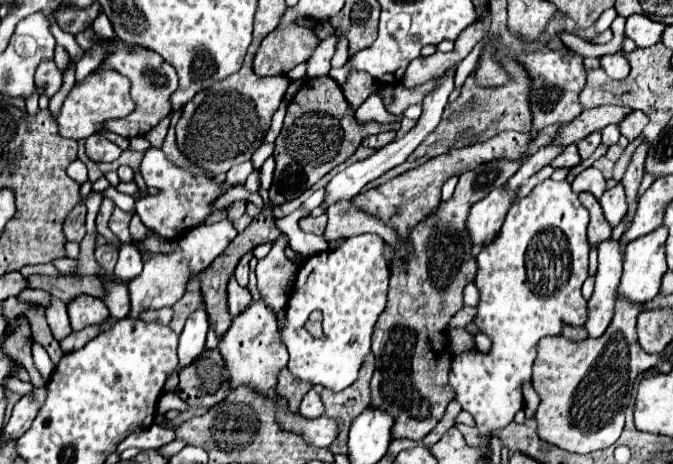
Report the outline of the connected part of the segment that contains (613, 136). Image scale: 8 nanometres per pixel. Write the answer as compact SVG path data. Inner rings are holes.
M615 124L606 126L603 130L601 130L602 144L607 147L618 143L620 136L621 133L619 128Z

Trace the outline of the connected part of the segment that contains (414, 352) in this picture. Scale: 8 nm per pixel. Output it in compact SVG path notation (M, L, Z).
M495 160L459 176L453 198L443 202L435 212L431 212L431 216L427 216L427 220L423 220L423 224L417 224L409 232L409 252L403 248L395 228L379 218L355 210L349 200L339 200L327 208L329 224L323 234L325 240L375 232L391 250L395 250L397 256L395 270L391 270L387 310L381 314L373 332L375 374L371 380L371 406L383 408L395 418L395 438L425 438L443 418L447 404L455 400L455 394L447 388L453 360L447 330L449 320L463 308L463 288L475 280L477 272L477 260L471 254L473 244L467 236L467 212L471 210L471 204L483 200L493 186L507 184L521 162L523 160Z

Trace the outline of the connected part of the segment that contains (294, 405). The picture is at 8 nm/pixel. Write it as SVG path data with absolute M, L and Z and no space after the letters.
M283 368L283 372L279 372L279 396L283 396L287 400L287 406L293 412L299 412L299 402L305 396L307 390L311 390L311 384L303 382L303 380L295 380L295 376L291 376L291 372L287 368Z

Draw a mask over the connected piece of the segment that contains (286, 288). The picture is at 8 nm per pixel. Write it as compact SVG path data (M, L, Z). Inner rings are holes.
M281 236L273 244L271 252L263 260L259 260L255 268L261 298L275 312L285 308L287 296L291 296L291 284L295 284L295 272L297 272L297 266L285 258L283 248L285 248L285 240Z

